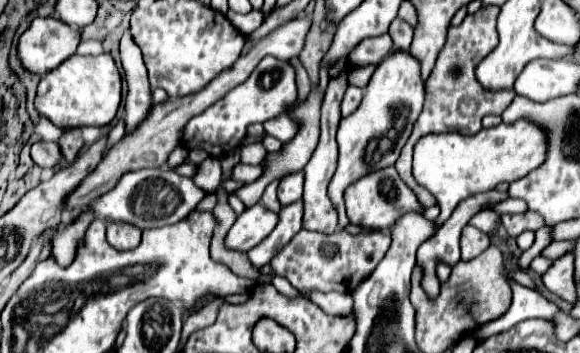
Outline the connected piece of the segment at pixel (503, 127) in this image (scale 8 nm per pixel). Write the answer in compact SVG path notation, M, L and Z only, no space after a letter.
M518 121L514 125L500 123L492 129L482 129L476 135L458 135L458 133L440 133L424 135L414 145L414 165L412 175L418 185L428 189L438 205L440 217L436 219L438 227L452 215L456 205L472 195L488 193L496 189L498 183L512 183L532 169L544 163L546 155L546 137L540 127L530 121Z

